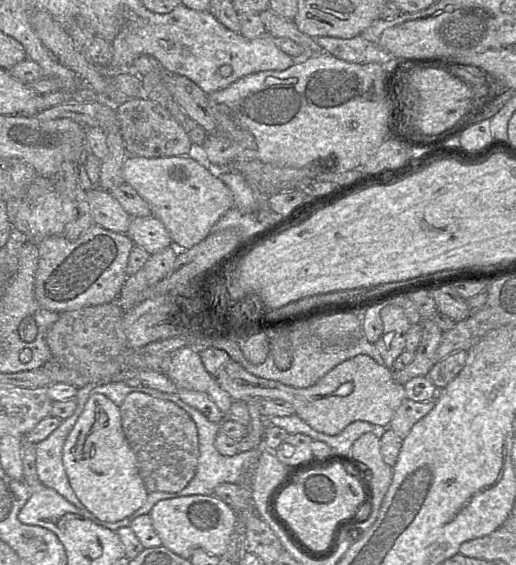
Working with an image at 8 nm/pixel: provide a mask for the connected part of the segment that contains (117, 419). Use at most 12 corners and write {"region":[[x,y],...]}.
{"region":[[91,393],[62,452],[85,510],[118,522],[148,490],[120,407]]}

